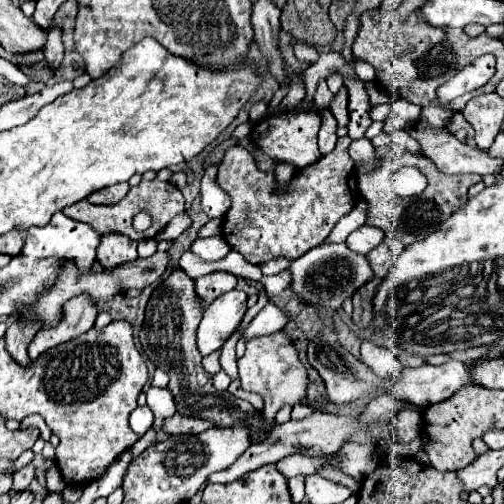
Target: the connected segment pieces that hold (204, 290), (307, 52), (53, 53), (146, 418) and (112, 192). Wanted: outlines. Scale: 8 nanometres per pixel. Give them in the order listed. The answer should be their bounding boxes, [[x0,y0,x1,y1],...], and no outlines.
[[196,271,236,303],[294,43,320,64],[44,27,64,71],[130,405,154,435],[86,183,130,205]]

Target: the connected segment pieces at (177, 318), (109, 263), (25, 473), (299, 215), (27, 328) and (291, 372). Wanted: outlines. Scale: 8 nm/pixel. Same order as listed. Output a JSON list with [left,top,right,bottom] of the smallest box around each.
[[140,269,274,443],[98,233,136,269],[12,463,34,491],[218,135,360,265],[6,321,40,367],[238,331,308,421]]

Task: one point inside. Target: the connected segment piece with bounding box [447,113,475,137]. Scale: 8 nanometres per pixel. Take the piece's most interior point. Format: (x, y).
(457, 122)

